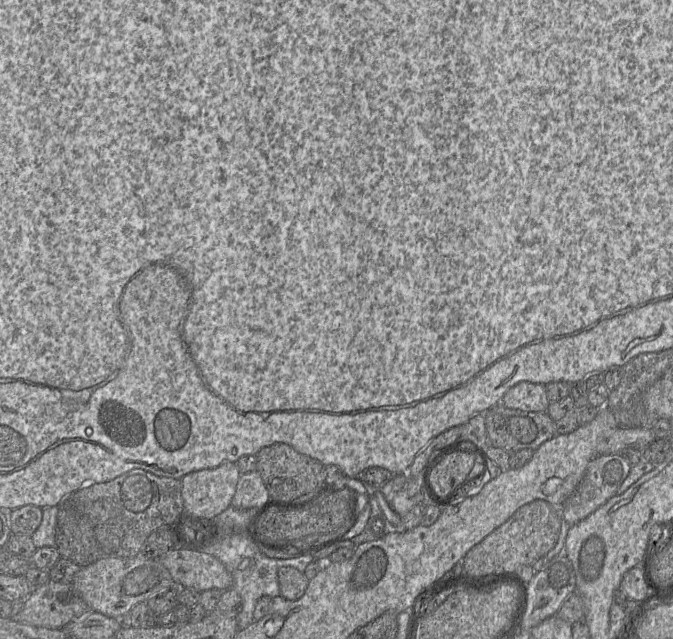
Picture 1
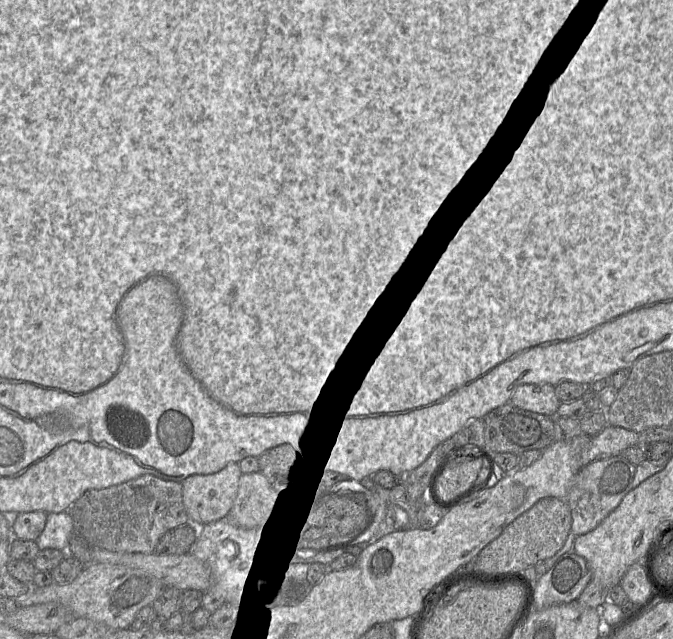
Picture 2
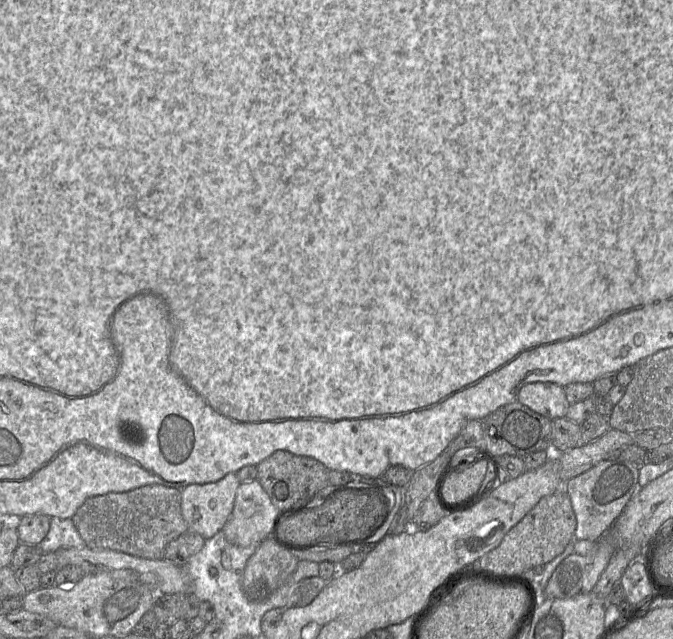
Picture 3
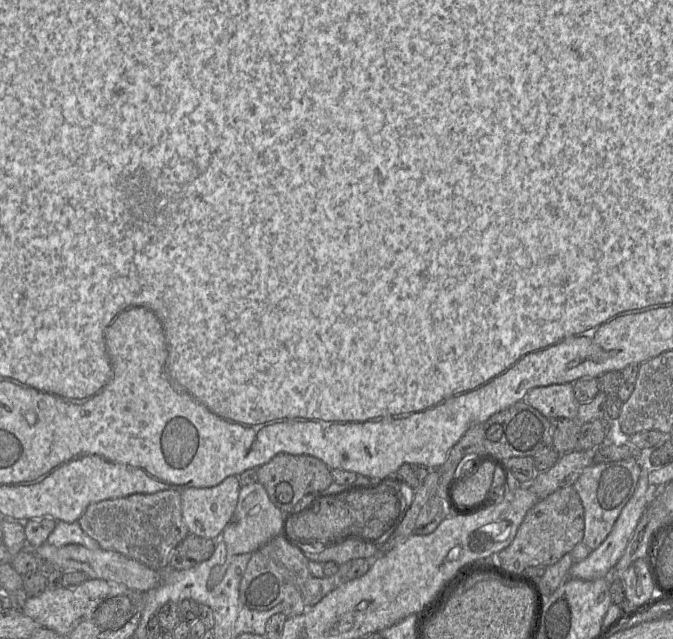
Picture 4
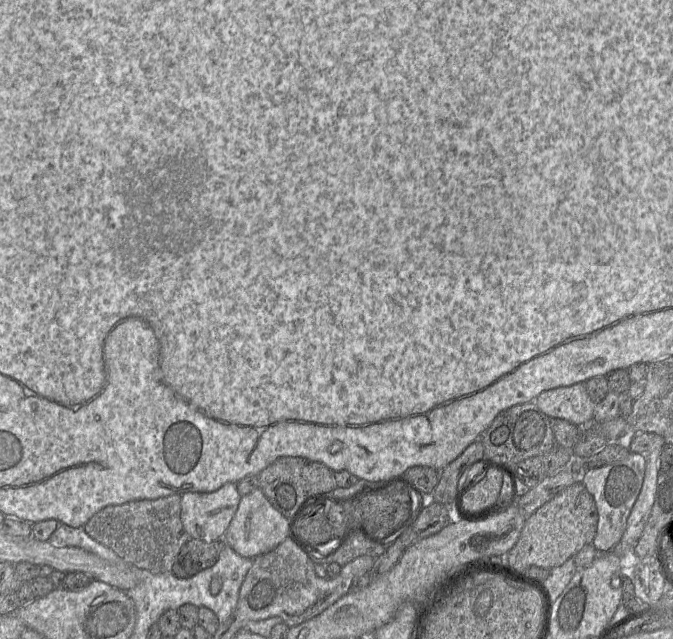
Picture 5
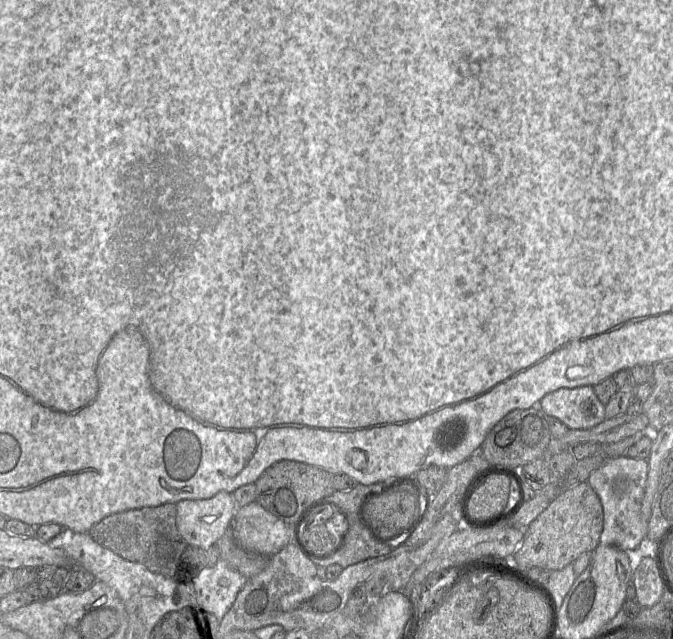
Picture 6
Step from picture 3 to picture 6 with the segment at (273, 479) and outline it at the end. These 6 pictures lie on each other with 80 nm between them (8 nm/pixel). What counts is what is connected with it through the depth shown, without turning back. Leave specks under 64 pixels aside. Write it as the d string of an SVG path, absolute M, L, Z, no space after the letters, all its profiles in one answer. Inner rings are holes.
M280 460L274 463L261 474L255 484L259 504L291 526L291 530L297 531L310 511L336 491L334 475L320 467L294 460Z

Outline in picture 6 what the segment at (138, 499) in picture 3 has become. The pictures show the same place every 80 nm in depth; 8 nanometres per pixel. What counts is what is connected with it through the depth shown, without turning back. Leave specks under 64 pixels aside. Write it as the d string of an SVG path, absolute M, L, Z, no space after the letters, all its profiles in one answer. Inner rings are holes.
M176 503L111 514L91 527L88 534L95 542L120 557L142 564L165 578L177 577L183 556L192 546L183 539L178 530Z

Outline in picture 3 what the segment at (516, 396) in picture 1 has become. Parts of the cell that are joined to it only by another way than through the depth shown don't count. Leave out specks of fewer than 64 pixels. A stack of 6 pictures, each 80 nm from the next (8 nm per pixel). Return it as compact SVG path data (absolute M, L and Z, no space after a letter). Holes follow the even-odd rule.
M533 382L522 385L516 400L550 420L566 416L570 406L564 388L551 382Z

